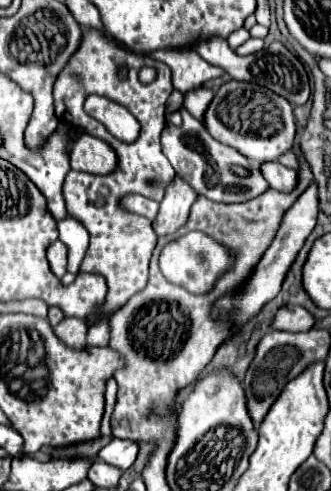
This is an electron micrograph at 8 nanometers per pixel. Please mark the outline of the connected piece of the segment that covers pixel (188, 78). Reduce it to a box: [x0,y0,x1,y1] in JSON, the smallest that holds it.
[138,49,224,93]

